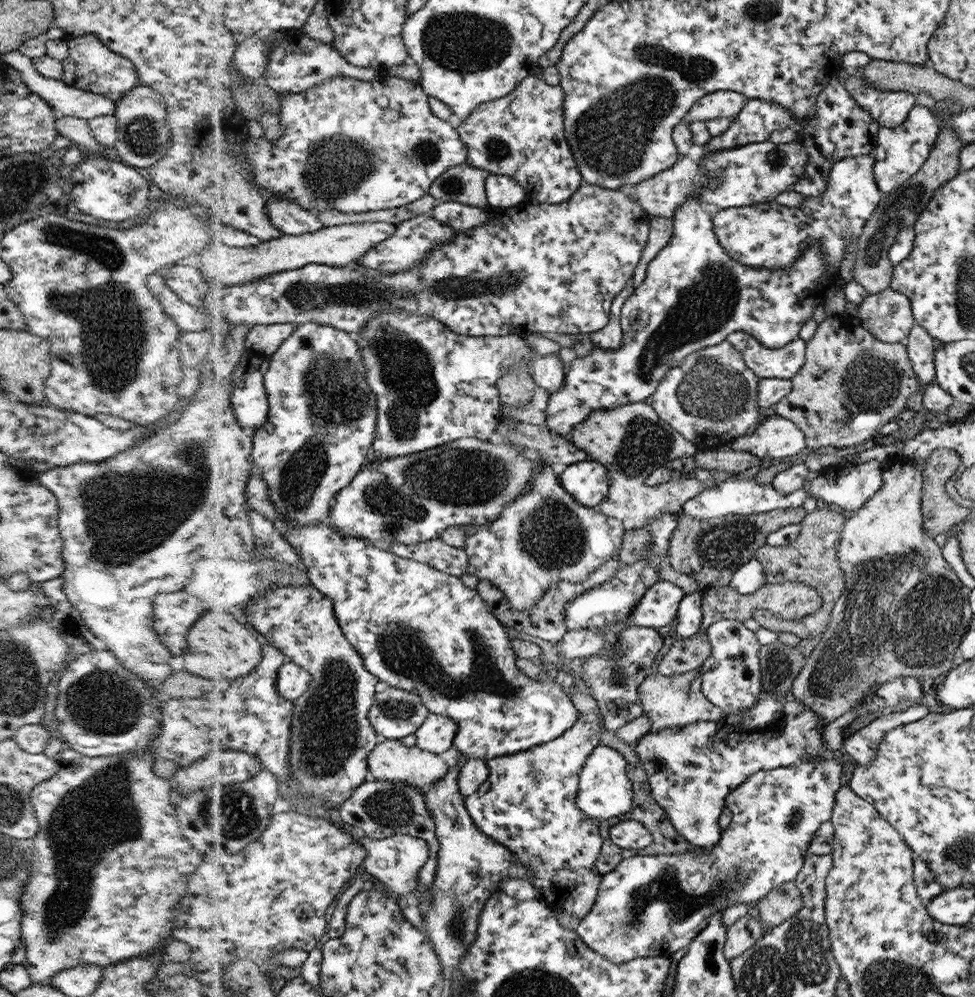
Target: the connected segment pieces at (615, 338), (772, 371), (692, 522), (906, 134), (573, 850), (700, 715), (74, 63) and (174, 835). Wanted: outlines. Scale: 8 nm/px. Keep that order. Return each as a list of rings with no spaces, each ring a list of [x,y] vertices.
[[[628,282],[627,286],[623,288],[622,294],[616,298],[611,308],[611,320],[607,327],[589,334],[594,346],[599,346],[603,349],[615,349],[621,346],[624,336],[622,328],[624,302],[631,298],[636,291],[636,286],[631,282]]]
[[[734,332],[727,338],[743,354],[743,360],[762,379],[791,380],[806,363],[807,342],[792,340],[786,347],[768,348],[746,332]]]
[[[798,507],[777,508],[760,514],[729,514],[720,518],[690,518],[685,512],[678,512],[678,524],[668,543],[669,566],[682,575],[697,582],[700,592],[712,587],[726,587],[734,572],[749,560],[755,558],[757,550],[767,542],[767,536],[788,524],[798,524],[807,515],[807,510]]]
[[[918,104],[912,108],[906,122],[900,126],[896,128],[881,126],[879,128],[877,143],[873,151],[876,159],[875,180],[878,182],[881,193],[895,191],[920,170],[933,150],[938,130],[938,117],[928,107]]]
[[[580,713],[575,726],[564,731],[558,739],[530,747],[527,751],[515,752],[514,755],[488,759],[485,762],[490,771],[488,780],[466,798],[467,809],[474,823],[492,840],[512,850],[523,864],[527,864],[527,868],[535,872],[531,876],[531,883],[541,894],[542,900],[552,906],[557,914],[562,911],[578,919],[584,919],[592,911],[604,875],[595,868],[603,845],[598,830],[600,821],[588,817],[575,805],[576,795],[579,794],[580,773],[591,752],[600,745],[600,730],[600,715]]]
[[[700,668],[679,675],[664,676],[658,672],[655,675],[647,676],[647,679],[640,684],[639,695],[644,715],[651,718],[650,731],[659,731],[666,727],[680,728],[695,722],[720,720],[724,714],[718,706],[712,704],[702,694],[701,682]]]
[[[96,36],[68,37],[67,45],[69,55],[62,62],[63,75],[60,78],[64,84],[79,88],[85,92],[106,96],[116,102],[140,83],[134,63],[130,59],[125,59],[122,55],[112,52]]]
[[[65,745],[57,757],[58,772],[50,777],[50,780],[38,784],[32,792],[31,800],[39,822],[39,831],[32,846],[34,850],[31,852],[31,864],[28,866],[27,883],[23,888],[20,906],[22,908],[21,938],[26,947],[26,960],[23,965],[33,981],[50,980],[59,972],[78,965],[99,965],[103,969],[121,960],[153,954],[161,950],[165,940],[173,934],[175,911],[180,905],[181,897],[186,894],[187,879],[199,867],[204,854],[198,852],[181,834],[173,791],[164,778],[154,773],[155,756],[153,749],[149,748],[144,754],[127,752],[90,758]]]

